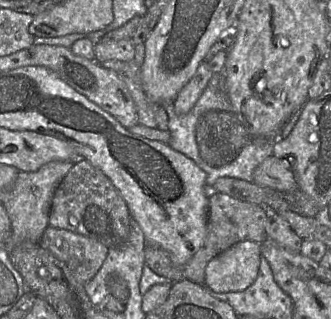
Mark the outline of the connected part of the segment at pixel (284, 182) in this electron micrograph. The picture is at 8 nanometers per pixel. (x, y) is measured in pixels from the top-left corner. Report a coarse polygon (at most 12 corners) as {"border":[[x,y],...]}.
{"border":[[270,156],[253,182],[283,193],[298,189],[291,163]]}

